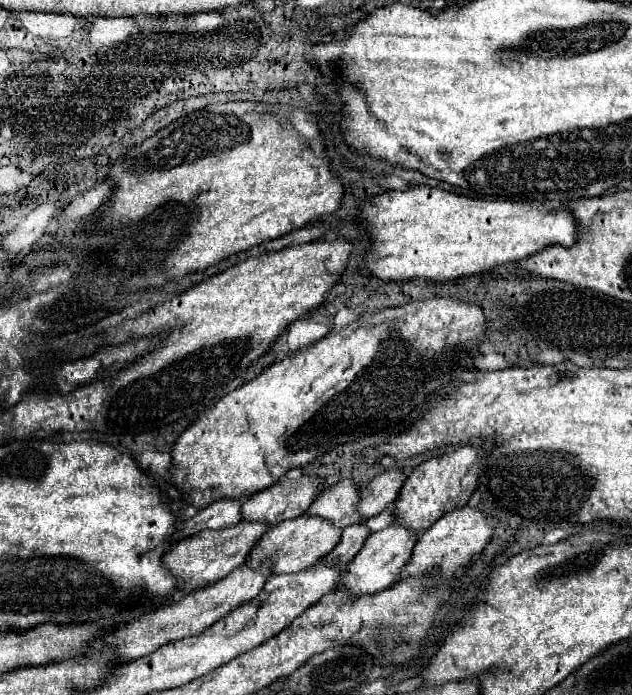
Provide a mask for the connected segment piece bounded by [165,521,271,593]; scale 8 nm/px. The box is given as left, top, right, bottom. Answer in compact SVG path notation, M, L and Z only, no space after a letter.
M241 521L233 527L225 529L207 529L201 531L199 535L191 535L187 539L177 541L171 551L165 555L167 567L177 575L177 589L179 591L195 591L197 587L203 587L205 583L213 583L213 579L221 579L233 571L233 567L239 567L241 563L247 561L251 549L255 543L269 531L271 525L265 521Z

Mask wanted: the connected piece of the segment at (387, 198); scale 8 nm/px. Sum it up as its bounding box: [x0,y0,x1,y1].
[361,185,579,281]

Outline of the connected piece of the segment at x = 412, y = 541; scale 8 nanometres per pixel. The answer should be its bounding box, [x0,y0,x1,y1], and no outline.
[341,523,419,595]

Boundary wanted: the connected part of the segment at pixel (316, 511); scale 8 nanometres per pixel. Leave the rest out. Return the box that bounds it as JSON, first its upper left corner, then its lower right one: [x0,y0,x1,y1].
[307,481,361,529]

